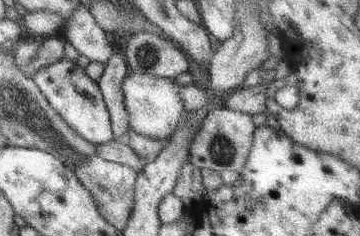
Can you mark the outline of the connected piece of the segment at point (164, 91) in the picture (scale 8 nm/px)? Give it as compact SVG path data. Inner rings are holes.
M129 72L123 79L122 91L130 128L146 137L169 139L187 111L180 95L180 86L173 79Z

